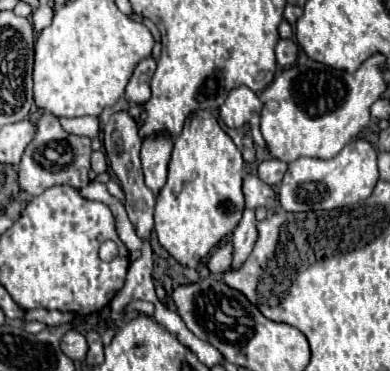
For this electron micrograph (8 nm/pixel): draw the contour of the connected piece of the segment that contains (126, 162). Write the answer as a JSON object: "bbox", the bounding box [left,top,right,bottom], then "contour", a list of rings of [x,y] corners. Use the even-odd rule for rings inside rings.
{"bbox":[104,111,156,239],"contour":[[[120,111],[120,113],[112,113],[110,121],[104,125],[104,151],[106,151],[106,157],[110,161],[110,167],[112,171],[116,173],[124,193],[126,193],[126,213],[128,213],[128,219],[132,221],[132,225],[136,227],[136,233],[144,239],[150,239],[150,231],[154,229],[154,203],[156,203],[156,197],[154,193],[146,187],[144,183],[144,177],[142,177],[142,167],[140,167],[140,145],[142,145],[142,139],[138,135],[138,127],[134,123],[134,119],[126,113],[126,111]]]}

